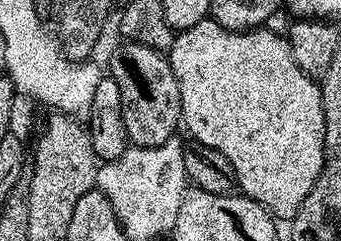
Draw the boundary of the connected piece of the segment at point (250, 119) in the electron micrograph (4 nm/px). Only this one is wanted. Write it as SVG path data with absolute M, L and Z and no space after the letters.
M208 18L197 22L197 26L176 35L169 59L181 94L181 110L183 111L181 124L184 129L188 128L191 131L190 139L196 144L204 144L213 150L221 150L221 154L225 154L225 158L229 158L229 166L233 166L235 182L242 195L247 196L250 200L256 200L262 208L266 208L275 217L276 221L290 222L294 220L297 210L301 210L305 198L309 198L309 190L313 190L313 186L323 169L325 110L323 109L322 87L312 77L306 76L301 70L301 66L297 66L297 62L293 62L293 54L286 39L273 34L266 26L260 26L246 32L230 32L229 29L223 28L215 20Z

